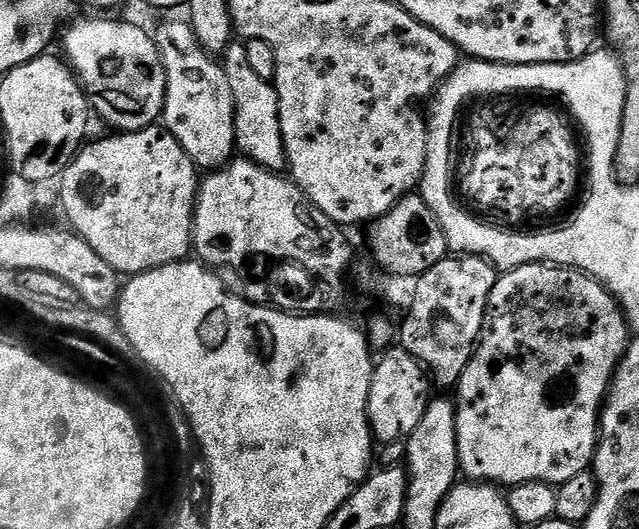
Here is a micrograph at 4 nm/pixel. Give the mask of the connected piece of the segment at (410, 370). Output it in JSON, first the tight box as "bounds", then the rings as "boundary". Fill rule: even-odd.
{"bounds":[368,347,430,443],"boundary":[[[402,347],[389,348],[381,357],[384,358],[375,362],[370,379],[368,421],[377,442],[400,443],[410,436],[418,423],[422,423],[422,415],[426,415],[430,378],[420,361]]]}

